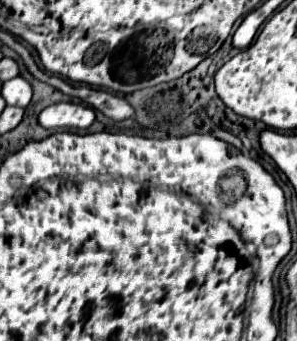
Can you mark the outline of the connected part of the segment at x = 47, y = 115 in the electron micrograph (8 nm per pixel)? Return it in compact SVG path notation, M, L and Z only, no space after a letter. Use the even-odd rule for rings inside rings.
M54 103L38 115L38 121L44 129L88 129L94 121L94 111L88 105Z

